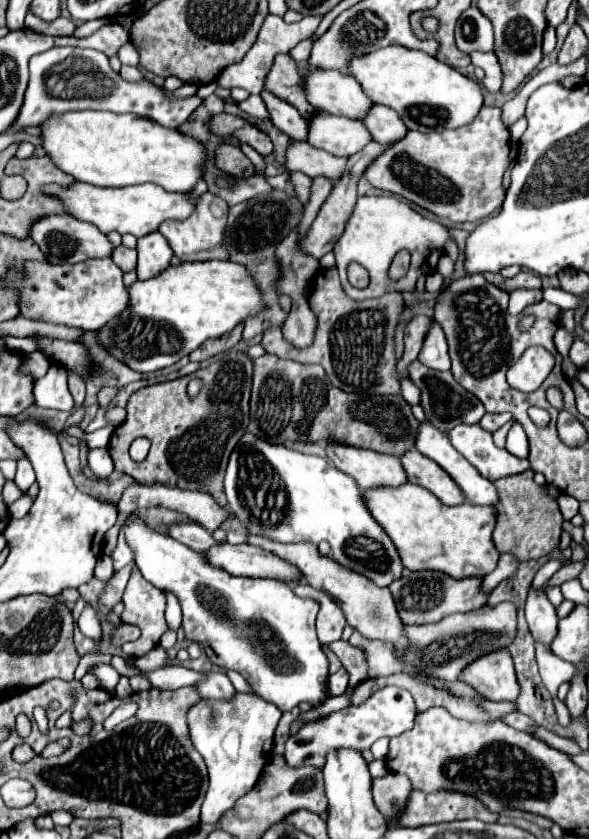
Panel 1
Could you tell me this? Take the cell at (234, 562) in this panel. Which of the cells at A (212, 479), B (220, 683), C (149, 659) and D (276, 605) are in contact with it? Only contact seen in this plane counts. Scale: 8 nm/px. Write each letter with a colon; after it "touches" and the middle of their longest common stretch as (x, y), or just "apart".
A: apart
B: apart
C: apart
D: touches (239, 575)

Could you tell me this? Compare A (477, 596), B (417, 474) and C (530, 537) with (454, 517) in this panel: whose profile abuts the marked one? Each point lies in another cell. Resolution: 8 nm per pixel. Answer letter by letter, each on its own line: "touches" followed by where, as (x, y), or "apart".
A: touches (444, 573)
B: touches (435, 495)
C: touches (492, 533)

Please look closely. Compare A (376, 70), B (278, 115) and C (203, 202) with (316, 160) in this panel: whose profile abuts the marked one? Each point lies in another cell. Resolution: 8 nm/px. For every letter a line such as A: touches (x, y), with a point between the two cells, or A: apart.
A: apart
B: touches (298, 140)
C: apart

